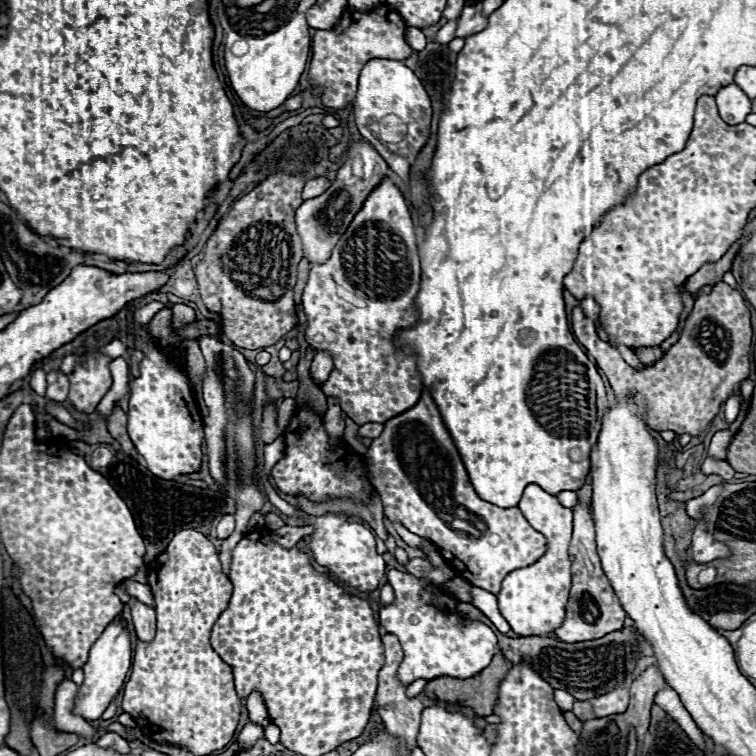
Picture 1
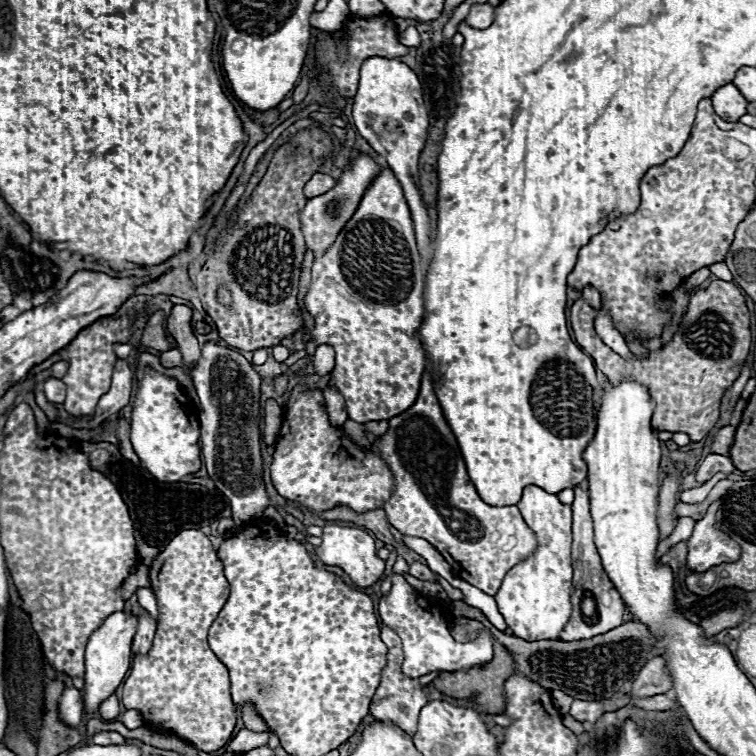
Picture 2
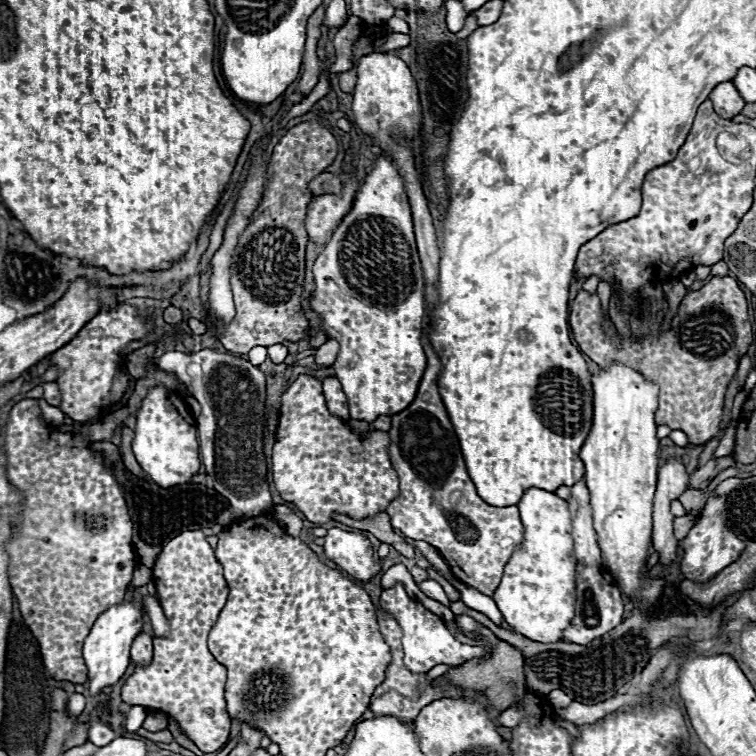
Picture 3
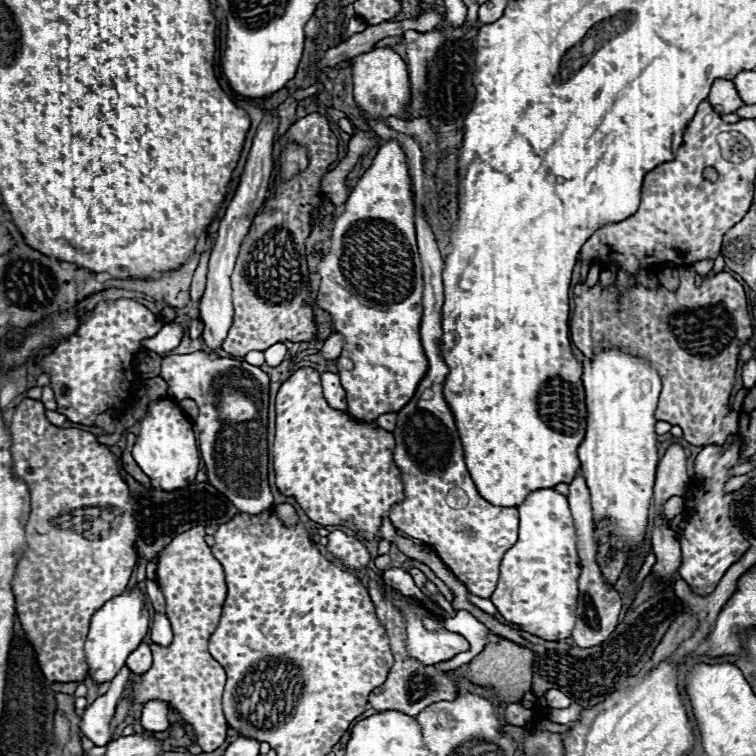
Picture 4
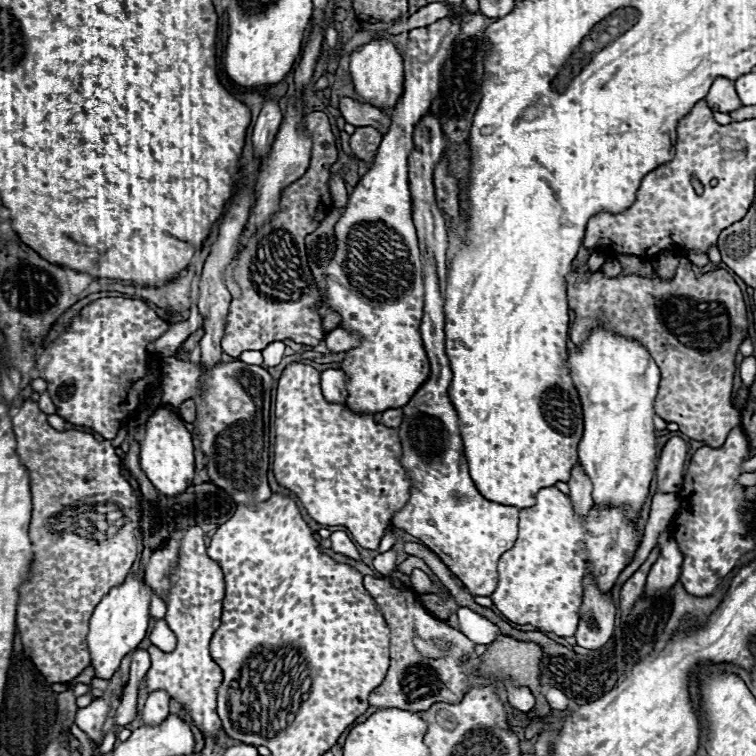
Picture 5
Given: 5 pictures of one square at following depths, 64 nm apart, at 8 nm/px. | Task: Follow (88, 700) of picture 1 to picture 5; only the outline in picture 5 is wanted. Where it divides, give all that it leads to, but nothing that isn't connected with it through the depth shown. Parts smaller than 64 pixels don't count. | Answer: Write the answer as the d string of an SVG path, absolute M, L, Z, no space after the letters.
M128 574L122 584L114 586L96 606L92 620L90 620L90 634L88 634L88 648L92 656L92 666L98 678L110 680L120 660L134 650L146 636L148 630L148 608L150 608L152 592L144 578L136 574Z

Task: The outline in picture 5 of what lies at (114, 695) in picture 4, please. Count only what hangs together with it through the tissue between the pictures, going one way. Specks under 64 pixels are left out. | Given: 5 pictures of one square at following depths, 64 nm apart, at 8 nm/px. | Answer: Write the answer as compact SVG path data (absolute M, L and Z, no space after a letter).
M96 698L90 706L80 708L76 712L76 724L80 726L80 730L84 730L92 740L102 740L100 732L102 732L102 724L104 724L104 716L108 716L108 704L100 698Z

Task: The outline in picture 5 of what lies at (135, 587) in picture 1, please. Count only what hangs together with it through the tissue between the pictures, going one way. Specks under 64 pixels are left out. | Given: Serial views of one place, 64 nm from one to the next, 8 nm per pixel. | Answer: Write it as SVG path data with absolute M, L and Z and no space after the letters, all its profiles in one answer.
M158 620L154 624L154 630L150 632L150 642L162 652L172 652L176 648L176 636L172 634L172 630L166 626L164 620Z

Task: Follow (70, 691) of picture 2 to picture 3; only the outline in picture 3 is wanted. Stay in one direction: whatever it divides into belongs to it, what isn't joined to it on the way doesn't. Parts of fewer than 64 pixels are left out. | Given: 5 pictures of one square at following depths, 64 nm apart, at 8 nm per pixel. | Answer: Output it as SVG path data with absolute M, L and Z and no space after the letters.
M74 692L68 698L68 712L72 712L72 716L80 716L84 710L84 704L86 704L86 698L82 694Z

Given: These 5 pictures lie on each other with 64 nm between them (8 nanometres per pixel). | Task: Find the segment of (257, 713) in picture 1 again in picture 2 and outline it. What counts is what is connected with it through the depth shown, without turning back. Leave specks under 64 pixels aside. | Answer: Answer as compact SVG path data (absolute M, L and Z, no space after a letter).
M250 704L244 706L242 720L244 720L244 728L246 730L252 730L252 732L266 732L268 730L266 724L264 724L264 720L260 720L260 716L256 714L256 710Z

